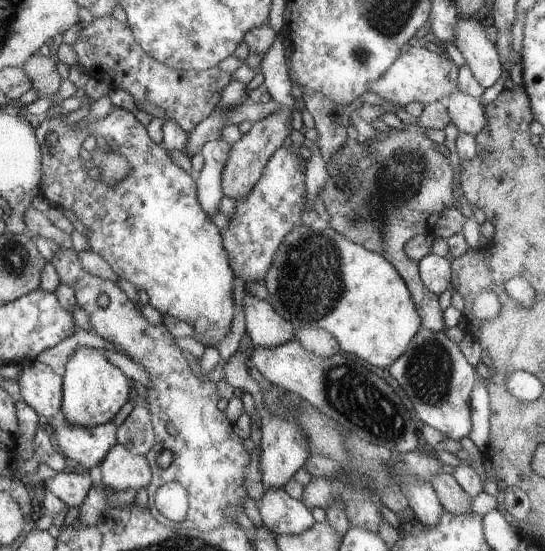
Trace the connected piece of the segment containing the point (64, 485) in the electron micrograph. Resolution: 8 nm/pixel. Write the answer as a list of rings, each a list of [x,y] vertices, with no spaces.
[[[90,470],[85,474],[59,472],[53,478],[43,481],[43,490],[56,495],[70,508],[78,508],[94,483],[90,477]]]

